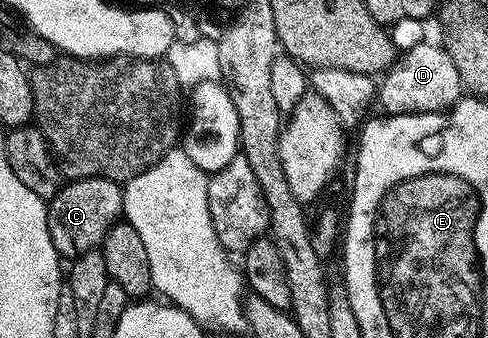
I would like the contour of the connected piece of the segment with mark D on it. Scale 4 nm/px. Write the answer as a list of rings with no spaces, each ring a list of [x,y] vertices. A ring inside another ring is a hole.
[[[426,40],[404,51],[390,69],[384,72],[376,87],[375,102],[385,109],[382,111],[386,115],[436,114],[448,111],[462,98],[463,87],[455,60],[451,60],[444,45],[436,46],[432,40]]]

